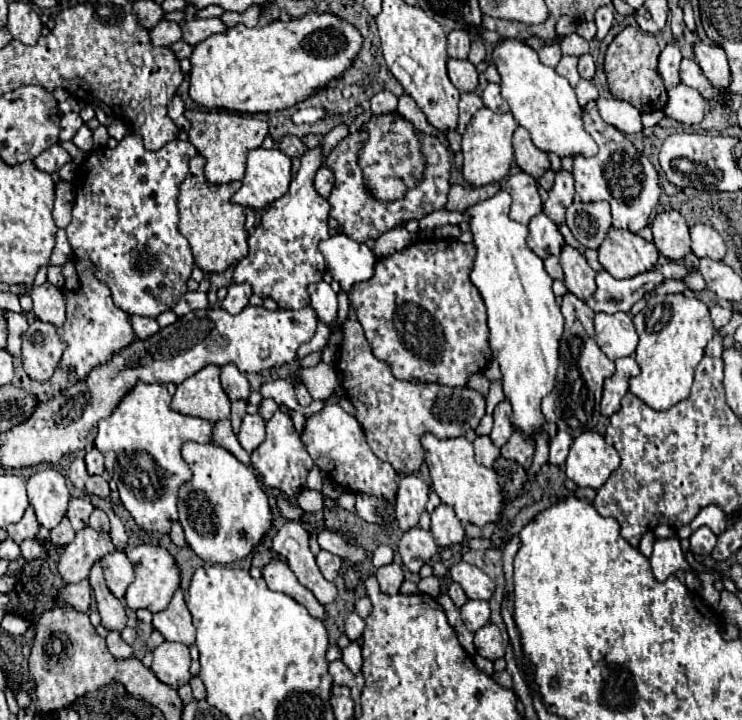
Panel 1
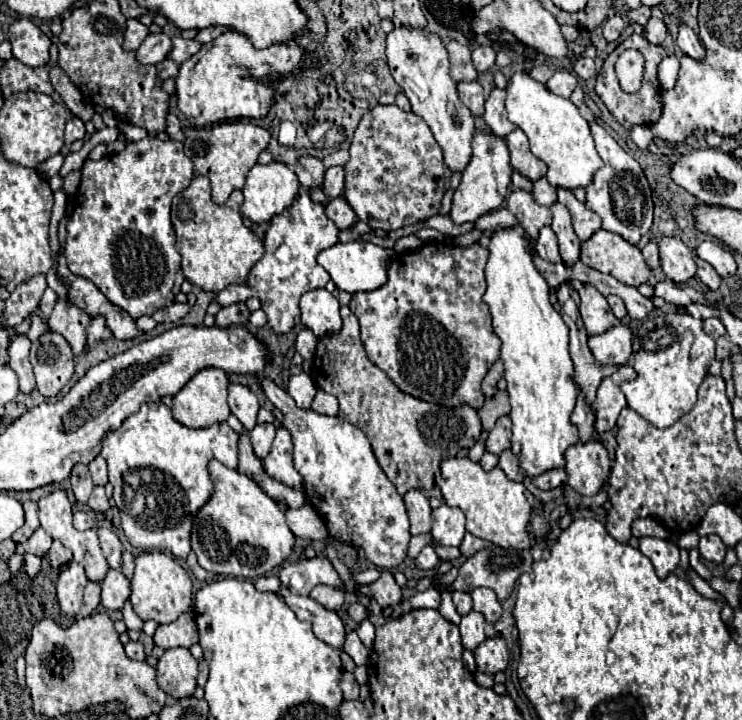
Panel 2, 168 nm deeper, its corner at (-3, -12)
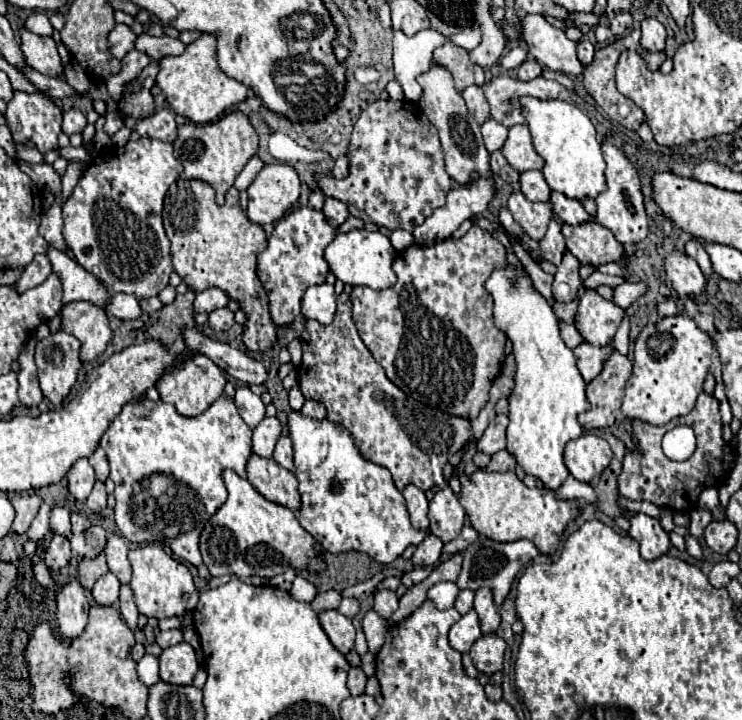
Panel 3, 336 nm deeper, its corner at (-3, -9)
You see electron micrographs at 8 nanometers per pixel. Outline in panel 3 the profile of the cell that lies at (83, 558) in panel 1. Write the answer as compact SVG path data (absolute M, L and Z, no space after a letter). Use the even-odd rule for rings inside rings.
M72 579L70 583L64 585L64 589L58 593L56 605L58 605L56 619L58 619L60 635L68 639L76 639L86 627L88 609L90 609L78 579Z

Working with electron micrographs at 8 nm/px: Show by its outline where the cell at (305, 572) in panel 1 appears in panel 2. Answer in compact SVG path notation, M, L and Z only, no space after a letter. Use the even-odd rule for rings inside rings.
M316 586L310 592L310 598L314 598L324 608L334 610L334 612L338 612L342 608L342 604L344 604L344 592L336 592L334 588L328 588L328 586Z

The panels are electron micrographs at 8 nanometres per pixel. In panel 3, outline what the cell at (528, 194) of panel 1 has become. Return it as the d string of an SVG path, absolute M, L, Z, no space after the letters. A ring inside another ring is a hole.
M522 193L510 195L508 209L516 219L516 223L524 229L524 233L534 241L540 241L544 237L546 227L554 217L550 203L532 203Z

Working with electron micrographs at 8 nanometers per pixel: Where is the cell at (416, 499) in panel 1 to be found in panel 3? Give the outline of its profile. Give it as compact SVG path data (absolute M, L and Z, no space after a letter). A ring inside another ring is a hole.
M408 485L402 491L402 495L406 499L406 507L408 507L408 513L410 513L412 527L420 529L420 531L426 531L428 529L428 517L426 517L428 499L426 499L426 495L416 485Z

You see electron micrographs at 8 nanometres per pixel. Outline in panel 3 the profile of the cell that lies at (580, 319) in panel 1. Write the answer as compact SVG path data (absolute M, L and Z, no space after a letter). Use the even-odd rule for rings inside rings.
M566 253L562 263L558 265L558 273L554 275L554 283L552 283L552 293L556 301L570 303L576 297L580 289L578 269L580 269L580 261L576 261L572 253Z

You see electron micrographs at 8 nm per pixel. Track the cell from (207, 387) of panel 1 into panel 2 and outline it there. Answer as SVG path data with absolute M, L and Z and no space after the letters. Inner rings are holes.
M206 368L200 370L176 396L174 396L174 406L172 414L174 418L188 426L188 428L210 428L214 424L226 422L230 416L228 404L226 404L226 386L228 386L228 374L218 368Z

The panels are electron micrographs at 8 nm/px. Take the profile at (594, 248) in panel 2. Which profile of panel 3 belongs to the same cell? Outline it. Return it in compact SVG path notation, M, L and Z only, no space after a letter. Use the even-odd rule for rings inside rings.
M586 221L580 225L562 225L562 235L566 239L568 251L582 265L602 265L620 261L624 257L622 245L612 237L612 233L596 221Z

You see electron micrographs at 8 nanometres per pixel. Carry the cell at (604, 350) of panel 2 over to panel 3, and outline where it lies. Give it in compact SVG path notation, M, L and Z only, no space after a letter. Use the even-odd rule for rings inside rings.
M580 343L574 349L574 357L576 357L576 365L580 369L580 375L586 383L590 383L602 369L604 365L604 357L608 357L608 353L612 351L612 345L606 345L602 349L596 349L594 345L588 343Z

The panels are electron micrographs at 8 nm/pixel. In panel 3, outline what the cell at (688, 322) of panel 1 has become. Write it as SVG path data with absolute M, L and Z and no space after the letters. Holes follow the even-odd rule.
M674 315L646 325L634 343L634 371L624 389L622 413L628 419L650 425L666 425L674 417L688 415L702 393L712 351L714 343L710 335L698 329L688 317Z

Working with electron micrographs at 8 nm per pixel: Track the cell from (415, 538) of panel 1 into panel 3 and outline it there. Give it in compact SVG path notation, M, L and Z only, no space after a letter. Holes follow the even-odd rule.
M426 535L426 539L416 547L416 553L412 555L412 563L416 567L434 567L442 553L442 541L436 535Z

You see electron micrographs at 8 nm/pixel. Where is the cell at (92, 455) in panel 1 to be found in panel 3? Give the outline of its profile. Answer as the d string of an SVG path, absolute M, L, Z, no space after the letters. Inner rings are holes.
M98 447L98 449L94 451L94 455L90 457L90 465L94 467L96 477L98 477L100 481L106 481L106 479L108 479L108 459L106 459L106 453L104 453L102 447Z

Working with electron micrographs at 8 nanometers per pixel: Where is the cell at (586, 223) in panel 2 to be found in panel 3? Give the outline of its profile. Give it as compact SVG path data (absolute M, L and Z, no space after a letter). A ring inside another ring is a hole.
M552 191L550 193L550 203L554 213L568 225L580 225L584 221L592 221L592 217L584 211L580 201L572 201L570 197L564 197L562 193Z

